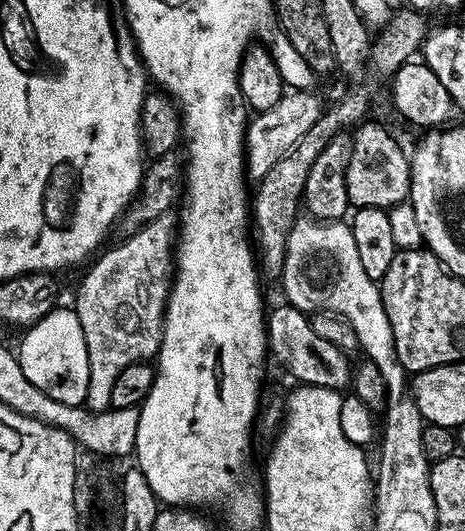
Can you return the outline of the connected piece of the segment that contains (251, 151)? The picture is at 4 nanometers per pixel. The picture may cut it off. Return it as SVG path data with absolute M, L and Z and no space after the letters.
M306 90L287 91L276 106L257 113L247 123L246 172L251 181L262 180L264 174L268 174L268 170L272 170L272 166L276 166L276 162L280 162L280 158L284 158L284 154L288 154L292 146L296 146L296 142L300 142L300 138L304 138L304 134L308 134L308 130L312 130L312 126L321 118L324 111L321 98L314 92L302 91Z

